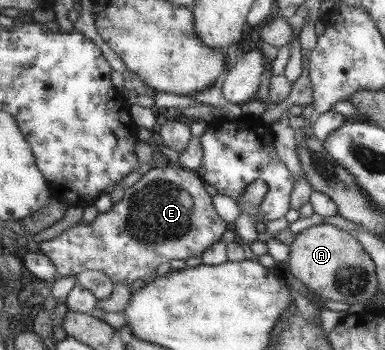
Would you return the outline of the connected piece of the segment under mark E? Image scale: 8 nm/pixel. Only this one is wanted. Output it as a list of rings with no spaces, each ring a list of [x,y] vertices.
[[[165,163],[143,175],[130,188],[125,189],[122,200],[112,208],[100,213],[89,224],[78,223],[73,228],[62,232],[58,237],[39,244],[40,250],[49,256],[56,265],[60,276],[77,276],[85,270],[101,270],[114,283],[121,282],[132,290],[132,284],[152,276],[160,264],[171,260],[188,260],[192,256],[202,257],[206,250],[222,241],[224,232],[228,230],[228,222],[224,221],[214,207],[213,197],[206,192],[205,180],[197,171],[183,169],[179,165]]]

